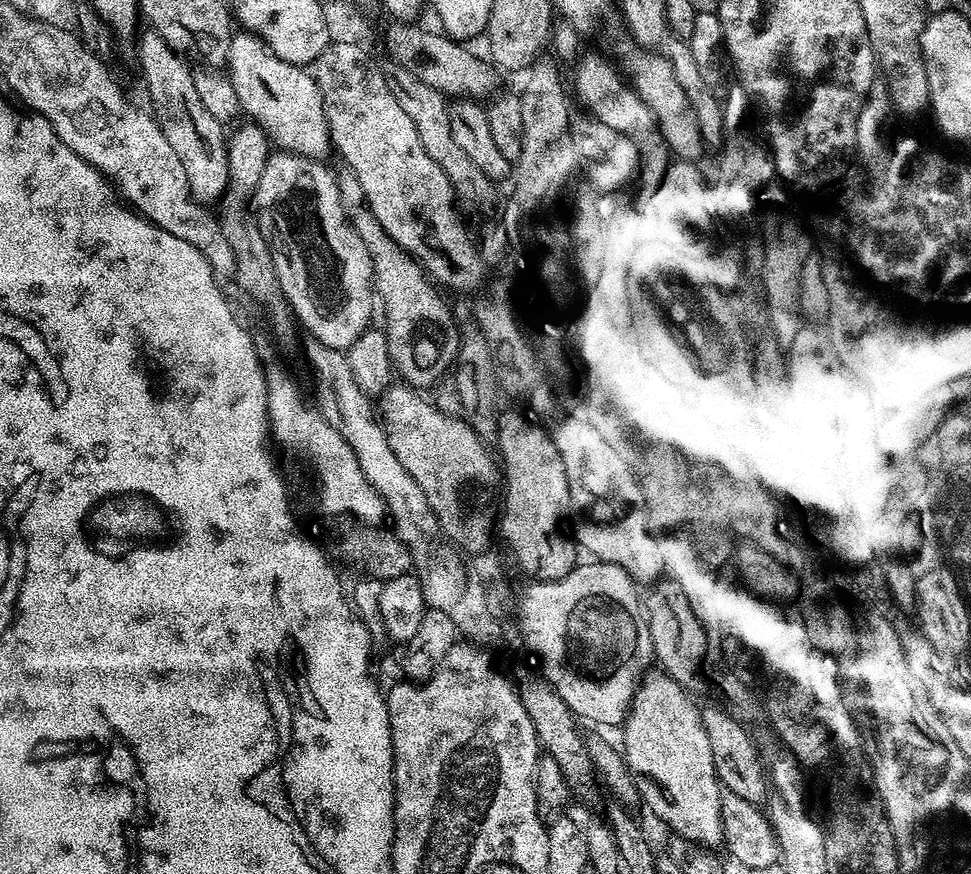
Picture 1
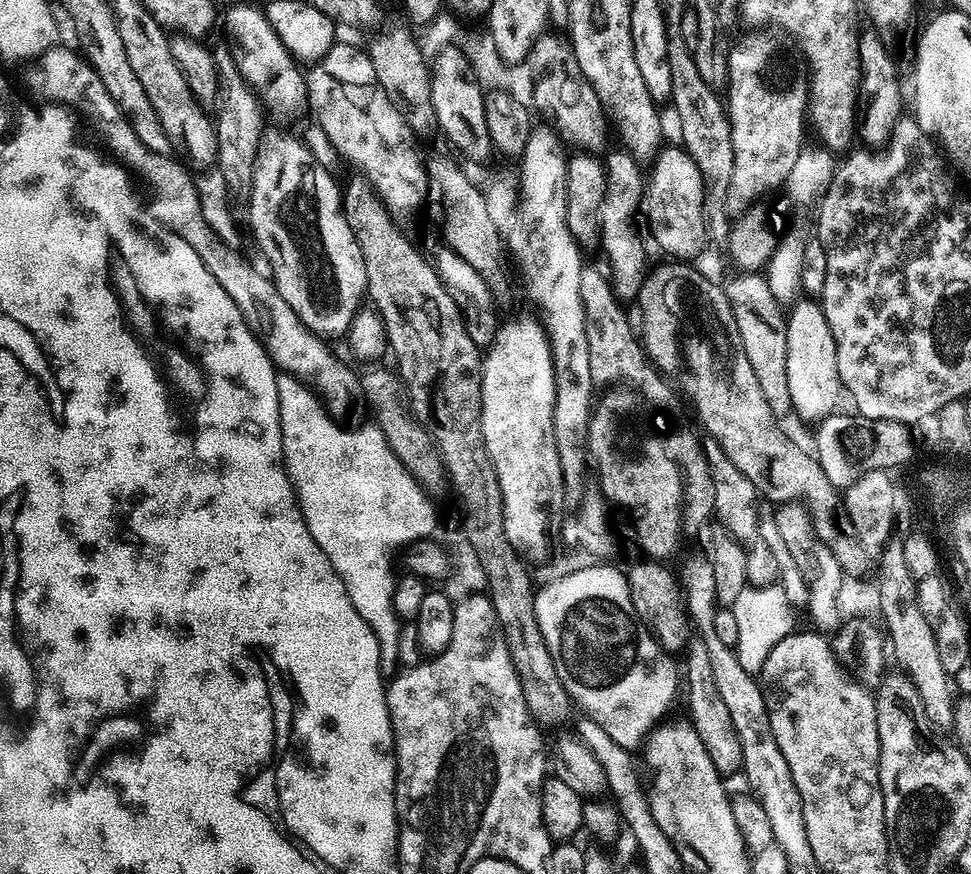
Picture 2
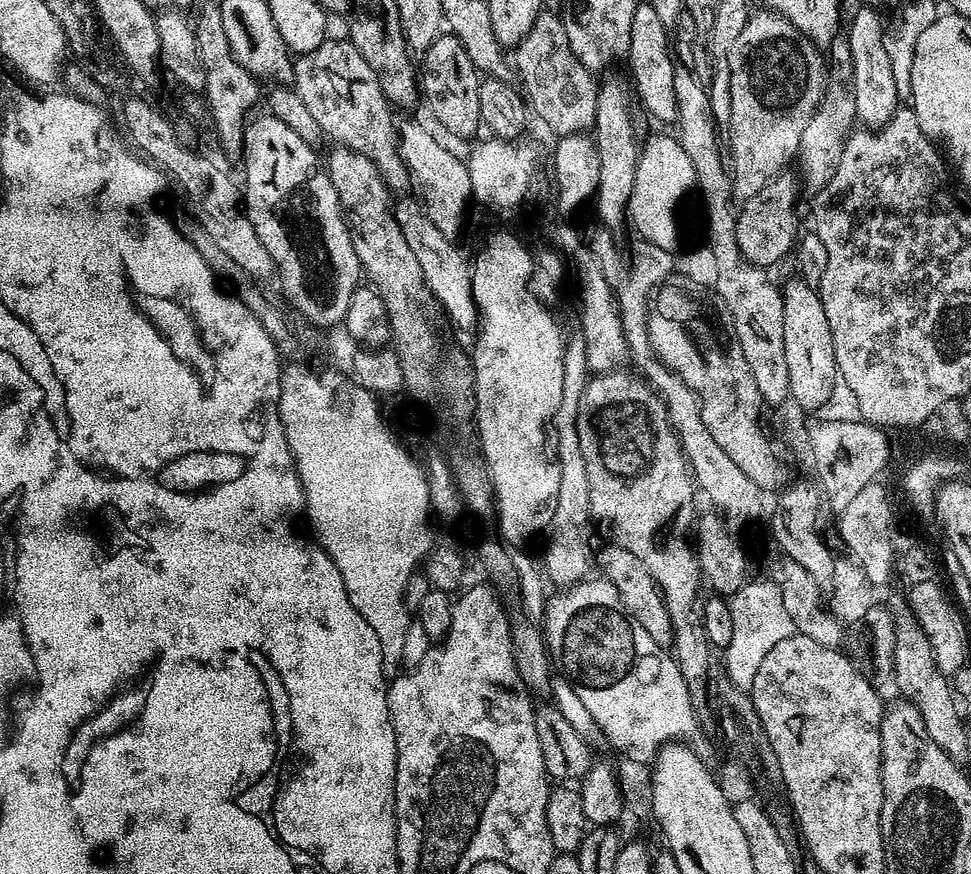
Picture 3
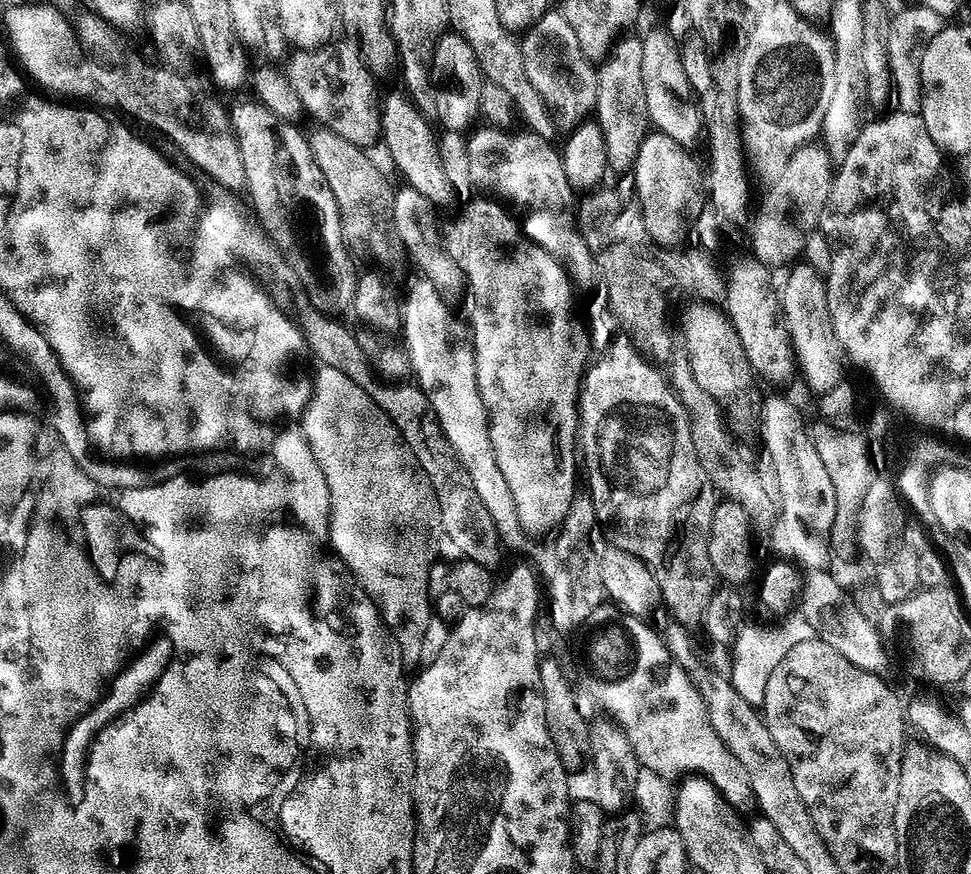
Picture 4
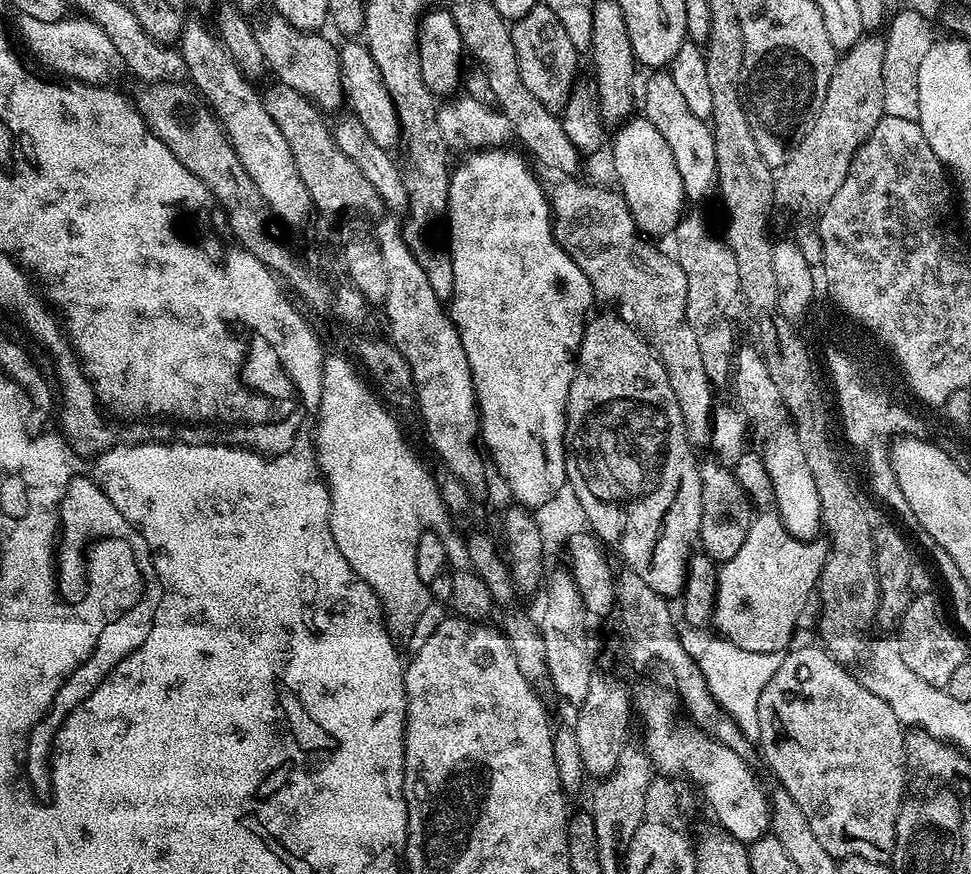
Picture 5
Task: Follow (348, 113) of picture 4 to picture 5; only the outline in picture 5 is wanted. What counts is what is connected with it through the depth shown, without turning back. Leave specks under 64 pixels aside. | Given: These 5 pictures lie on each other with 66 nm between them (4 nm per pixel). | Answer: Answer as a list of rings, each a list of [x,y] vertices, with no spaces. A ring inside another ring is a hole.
[[[272,14],[269,20],[255,25],[258,46],[269,73],[273,72],[279,83],[298,90],[321,109],[336,108],[345,93],[340,83],[340,53],[337,45],[331,44],[324,34],[298,30],[286,18]]]

